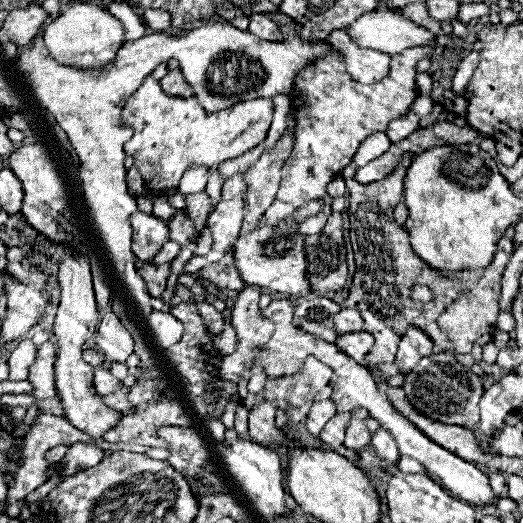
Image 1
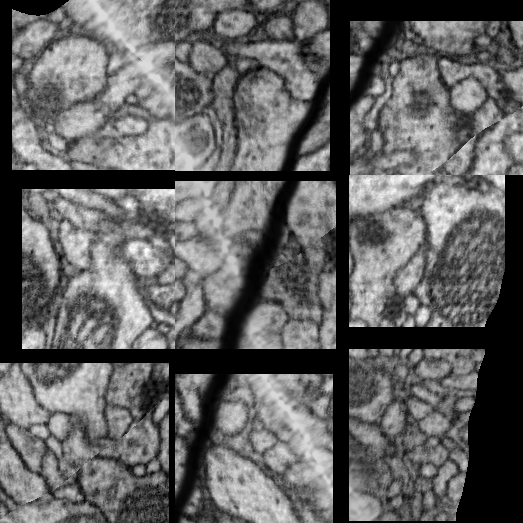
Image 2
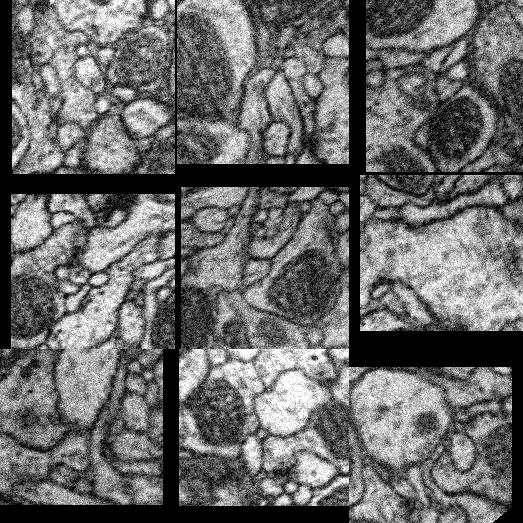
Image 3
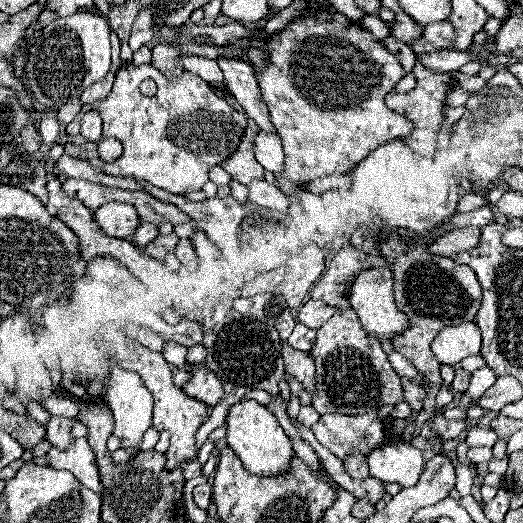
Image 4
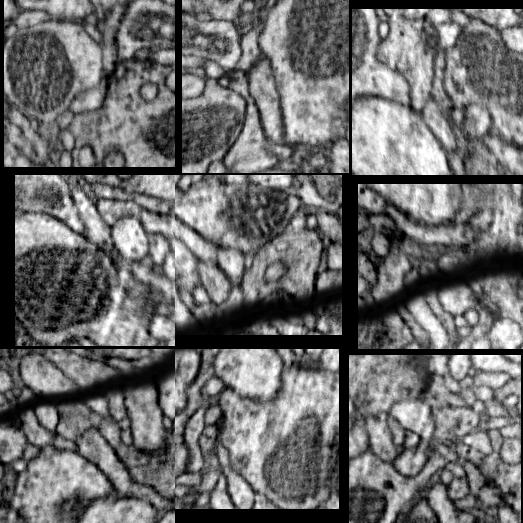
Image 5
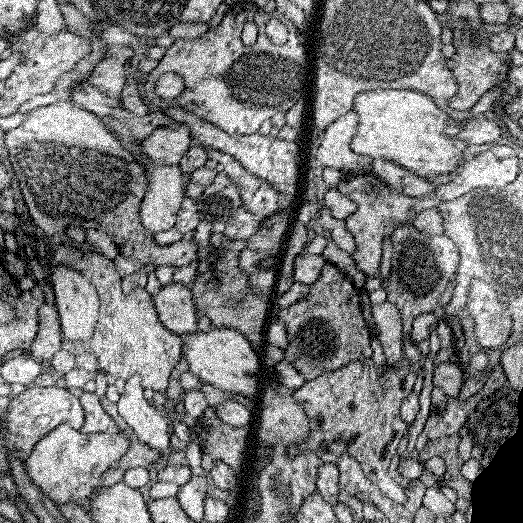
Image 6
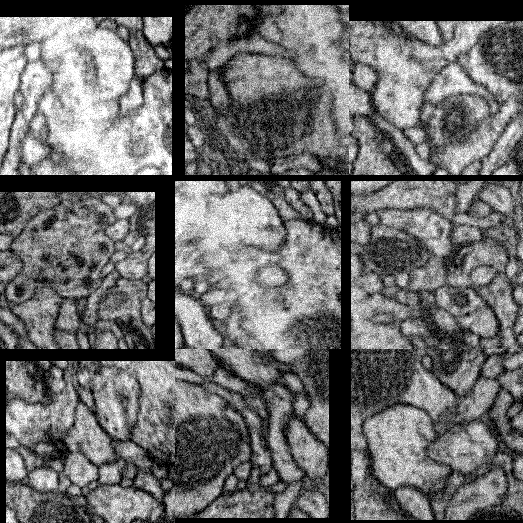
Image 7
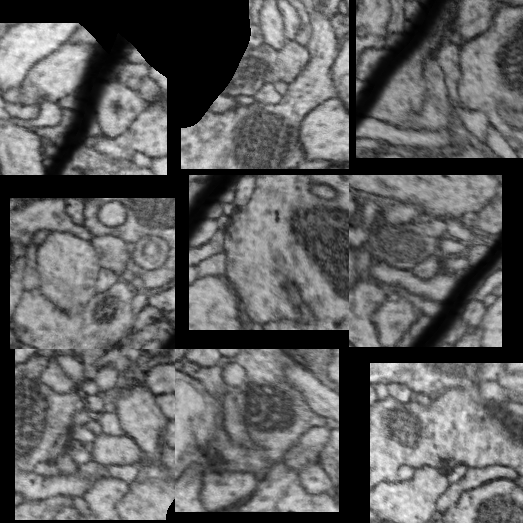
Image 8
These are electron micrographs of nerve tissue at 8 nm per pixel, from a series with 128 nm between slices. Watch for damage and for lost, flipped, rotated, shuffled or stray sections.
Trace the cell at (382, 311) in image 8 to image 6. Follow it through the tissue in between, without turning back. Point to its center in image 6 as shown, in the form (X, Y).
(262, 199)

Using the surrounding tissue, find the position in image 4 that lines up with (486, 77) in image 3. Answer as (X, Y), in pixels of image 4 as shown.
(146, 29)

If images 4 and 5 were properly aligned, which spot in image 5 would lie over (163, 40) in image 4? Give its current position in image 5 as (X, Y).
(169, 41)

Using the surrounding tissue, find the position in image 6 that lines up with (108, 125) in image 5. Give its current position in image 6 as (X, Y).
(207, 55)

